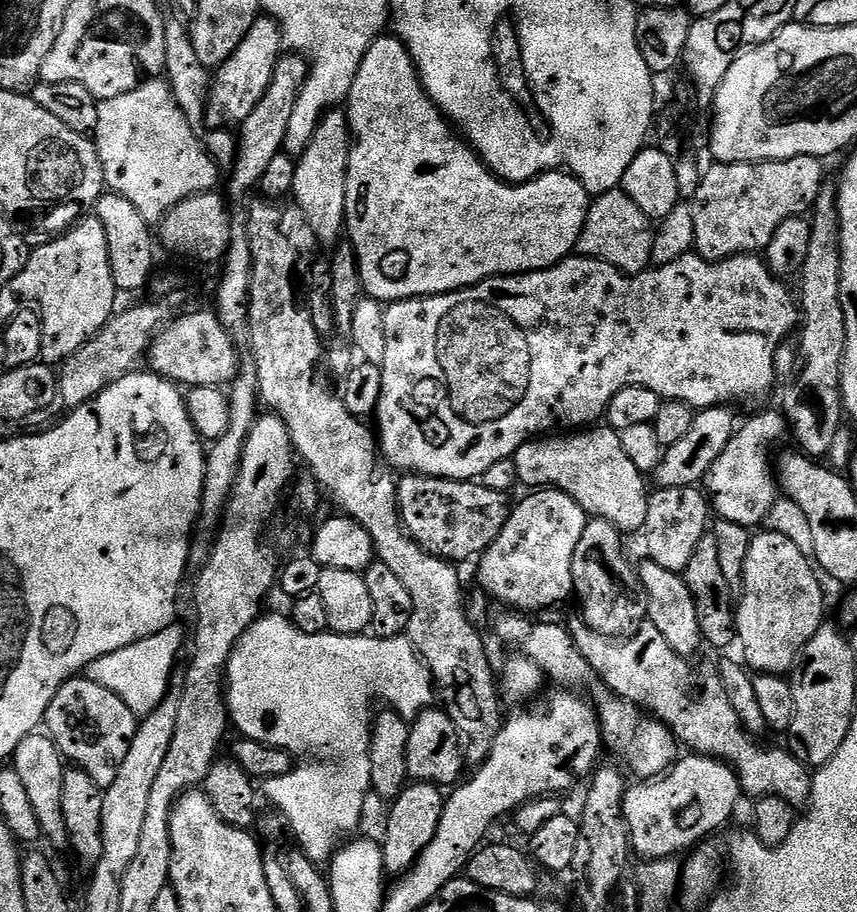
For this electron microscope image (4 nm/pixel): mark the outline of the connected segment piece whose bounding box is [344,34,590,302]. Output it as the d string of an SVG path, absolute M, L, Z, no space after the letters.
M394 34L379 35L366 50L358 68L357 77L354 78L353 88L349 91L346 99L346 111L352 135L348 177L346 178L346 206L344 207L346 236L352 249L356 251L363 291L371 299L379 302L391 302L412 300L416 296L441 296L447 292L456 292L460 288L468 288L471 284L480 284L484 280L491 280L494 276L515 276L521 272L541 272L544 268L553 268L560 261L573 255L574 249L580 243L582 226L588 217L590 203L588 191L582 186L580 179L573 176L571 172L563 170L542 172L525 184L510 184L507 180L501 180L499 176L495 176L475 151L457 135L444 113L426 94L424 83L420 81L420 74L416 71L416 63L412 61L412 55L406 50L404 42Z

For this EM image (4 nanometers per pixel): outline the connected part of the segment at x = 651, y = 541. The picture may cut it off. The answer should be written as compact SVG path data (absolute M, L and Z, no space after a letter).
M699 487L659 488L648 497L649 513L642 529L647 559L666 570L683 573L698 542L710 528L710 505L707 495Z

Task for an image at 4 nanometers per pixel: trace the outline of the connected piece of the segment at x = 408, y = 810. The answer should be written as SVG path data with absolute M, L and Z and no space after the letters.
M412 782L391 801L389 808L392 809L388 812L388 825L384 828L384 840L382 839L384 870L389 877L400 878L408 873L416 865L428 843L436 837L446 799L445 793L440 792L443 791L431 782Z

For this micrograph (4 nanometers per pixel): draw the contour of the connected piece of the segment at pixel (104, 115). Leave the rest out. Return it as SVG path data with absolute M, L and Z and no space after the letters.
M149 78L145 80L144 83L139 84L134 90L130 90L126 94L118 94L118 98L99 101L99 106L98 126L94 133L94 143L96 145L96 152L99 154L100 161L102 162L105 185L107 185L111 191L117 192L122 198L126 198L126 202L131 202L138 210L138 214L142 214L142 218L146 218L150 222L159 222L175 204L192 195L198 195L200 192L211 192L217 187L215 185L216 179L222 176L221 169L217 168L216 163L214 163L211 156L208 155L208 151L204 149L197 129L189 126L187 118L185 118L182 110L176 105L172 87L168 84L167 79Z

